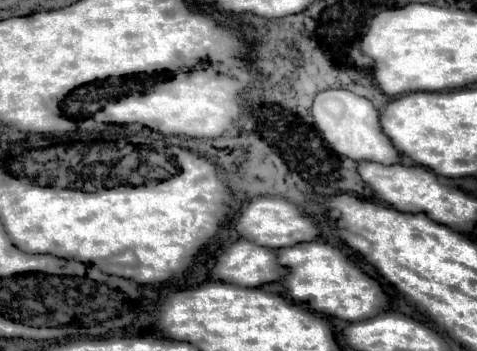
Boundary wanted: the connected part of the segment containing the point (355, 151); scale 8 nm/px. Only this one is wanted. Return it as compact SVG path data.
M325 90L317 94L313 102L314 127L321 138L328 142L329 148L335 150L341 157L351 158L355 162L379 162L379 164L395 164L401 162L399 152L391 146L387 134L379 126L377 108L363 96L357 96L349 90Z

